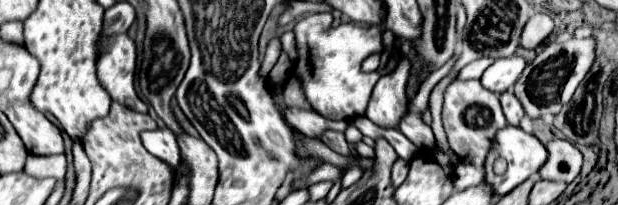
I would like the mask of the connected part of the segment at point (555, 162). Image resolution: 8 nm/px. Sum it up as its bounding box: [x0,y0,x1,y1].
[539,140,581,182]

